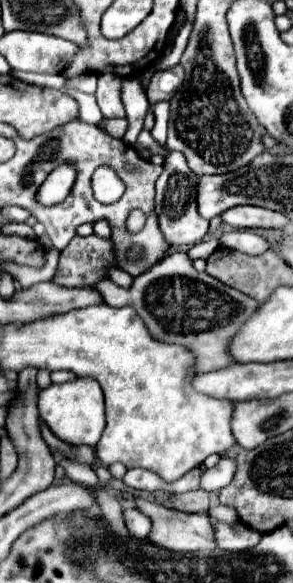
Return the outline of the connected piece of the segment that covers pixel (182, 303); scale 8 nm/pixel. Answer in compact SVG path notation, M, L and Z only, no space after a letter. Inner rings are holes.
M171 251L163 261L139 275L129 289L103 279L93 287L107 305L133 305L145 327L157 341L183 345L195 355L193 371L205 373L231 365L227 341L237 333L243 321L259 307L259 303L237 289L217 281L207 273L197 273L185 251Z

